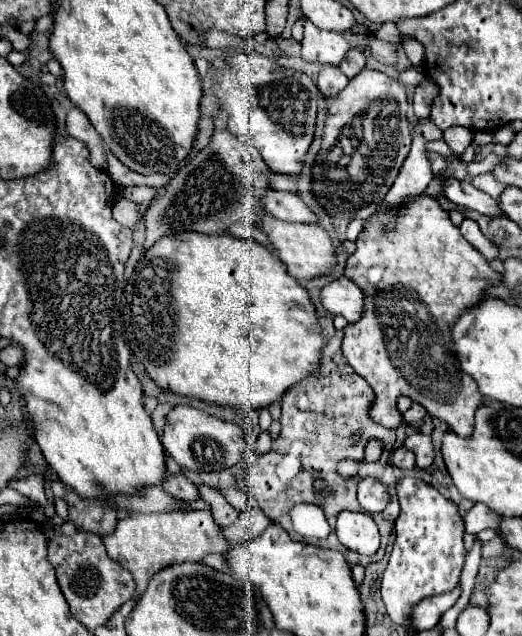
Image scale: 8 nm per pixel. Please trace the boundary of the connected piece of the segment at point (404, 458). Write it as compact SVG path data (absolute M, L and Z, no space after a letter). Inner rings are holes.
M399 447L393 451L393 465L401 471L411 471L413 467L417 467L415 457L411 451L407 451L407 447Z

